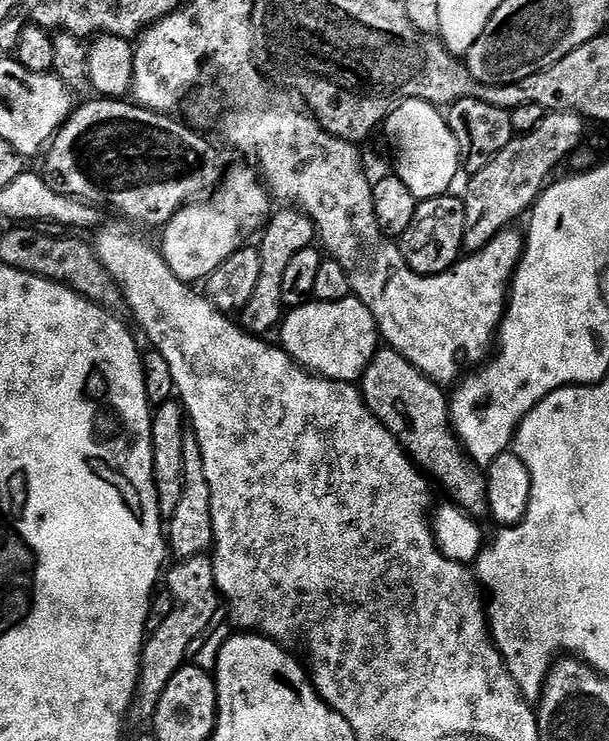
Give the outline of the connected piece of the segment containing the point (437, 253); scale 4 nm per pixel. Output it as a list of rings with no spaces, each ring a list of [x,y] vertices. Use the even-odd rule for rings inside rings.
[[[449,194],[421,200],[414,210],[414,222],[406,226],[400,237],[400,253],[406,263],[420,276],[437,276],[452,268],[464,252],[466,206],[459,195]]]

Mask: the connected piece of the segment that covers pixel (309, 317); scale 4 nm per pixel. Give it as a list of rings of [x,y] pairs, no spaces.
[[[353,295],[338,302],[313,299],[301,304],[283,317],[279,332],[278,344],[284,353],[304,371],[322,376],[325,380],[359,381],[382,344],[374,314],[370,314],[363,302]]]

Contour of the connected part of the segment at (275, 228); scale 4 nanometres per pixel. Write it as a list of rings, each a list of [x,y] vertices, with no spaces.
[[[284,206],[284,209],[273,211],[267,224],[259,233],[258,247],[262,258],[262,275],[258,278],[258,286],[250,297],[250,302],[238,313],[238,323],[245,332],[254,336],[267,337],[268,331],[281,323],[286,309],[282,302],[282,277],[289,263],[301,250],[313,247],[317,243],[316,223],[309,220],[299,208]]]

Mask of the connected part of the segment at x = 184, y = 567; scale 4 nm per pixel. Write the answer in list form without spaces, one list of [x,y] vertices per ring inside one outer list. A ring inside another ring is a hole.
[[[211,555],[186,558],[173,565],[173,568],[171,565],[166,572],[166,586],[172,591],[170,618],[166,618],[162,626],[151,629],[144,642],[144,652],[140,656],[140,680],[136,684],[134,716],[144,722],[151,721],[162,698],[162,690],[170,686],[170,678],[174,678],[174,674],[184,667],[189,659],[190,642],[207,633],[216,611],[219,608],[221,611],[222,608],[222,597],[216,590],[216,575]]]

